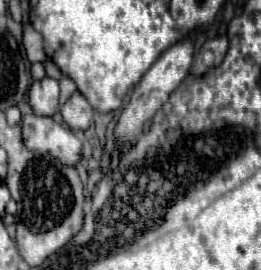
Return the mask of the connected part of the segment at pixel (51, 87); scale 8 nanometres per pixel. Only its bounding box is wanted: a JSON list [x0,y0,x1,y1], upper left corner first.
[30,78,60,116]

